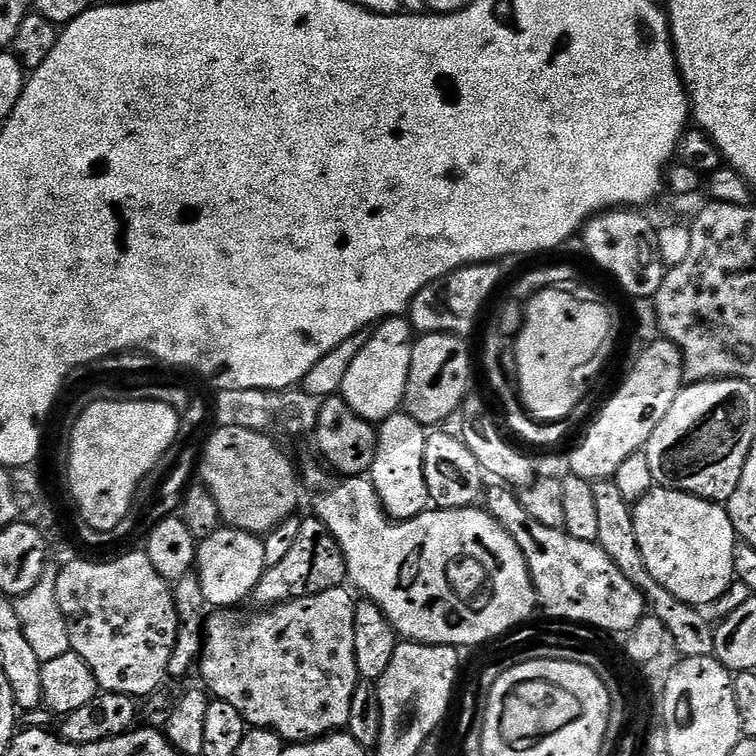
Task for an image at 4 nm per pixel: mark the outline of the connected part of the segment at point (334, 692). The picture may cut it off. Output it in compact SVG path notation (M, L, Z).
M341 586L335 588L334 590L326 590L322 594L314 594L313 596L307 596L306 598L298 598L297 600L287 600L285 604L278 604L275 606L265 607L260 610L257 616L248 616L245 620L235 620L232 614L212 614L207 617L206 620L206 631L204 632L204 643L203 647L200 649L200 658L198 661L198 672L200 668L200 676L204 681L202 681L203 687L207 689L209 693L217 700L225 700L230 702L230 706L234 706L234 710L238 710L242 714L245 725L254 728L265 728L271 732L277 732L285 742L303 742L306 740L318 740L322 736L329 735L334 732L338 732L347 729L348 723L350 722L350 702L354 698L354 690L356 689L358 681L361 679L360 671L356 665L356 659L354 658L354 614L356 613L357 601L352 600L353 593L349 591L347 587Z

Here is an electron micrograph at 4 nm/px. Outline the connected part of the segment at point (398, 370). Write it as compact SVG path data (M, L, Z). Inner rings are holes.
M389 318L371 329L366 346L358 350L346 378L342 378L339 395L363 420L379 422L401 411L406 394L406 378L410 378L410 354L414 329L407 319Z

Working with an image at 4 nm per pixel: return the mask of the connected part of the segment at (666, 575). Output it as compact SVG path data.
M656 486L653 487L652 491L646 493L641 500L635 501L632 508L632 517L634 518L634 534L638 534L638 550L642 550L642 558L646 562L646 570L663 588L670 590L670 594L674 598L678 598L684 604L693 606L705 606L704 604L712 606L715 605L716 599L719 596L726 594L726 590L731 586L732 581L736 579L734 574L734 550L738 543L738 537L734 526L730 522L730 514L725 505L715 504L712 500L703 500L697 496L691 496L688 492L676 492L672 488Z

